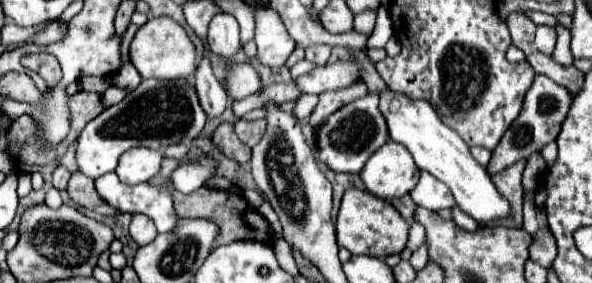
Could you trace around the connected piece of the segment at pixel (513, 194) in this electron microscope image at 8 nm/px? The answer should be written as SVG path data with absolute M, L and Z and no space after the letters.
M524 161L514 163L506 167L502 173L490 175L492 183L496 185L498 193L508 199L510 203L510 217L508 219L498 219L488 225L502 225L502 227L514 227L522 229L522 171L524 171Z

